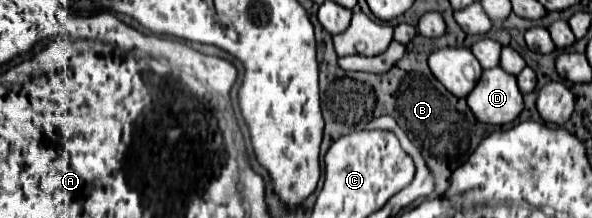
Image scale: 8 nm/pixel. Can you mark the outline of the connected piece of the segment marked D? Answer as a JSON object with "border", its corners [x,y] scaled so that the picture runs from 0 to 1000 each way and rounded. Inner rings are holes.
{"border":[[[843,312],[816,321],[813,367],[792,422],[789,477],[819,569],[856,569],[883,505],[883,440],[867,339]]]}

